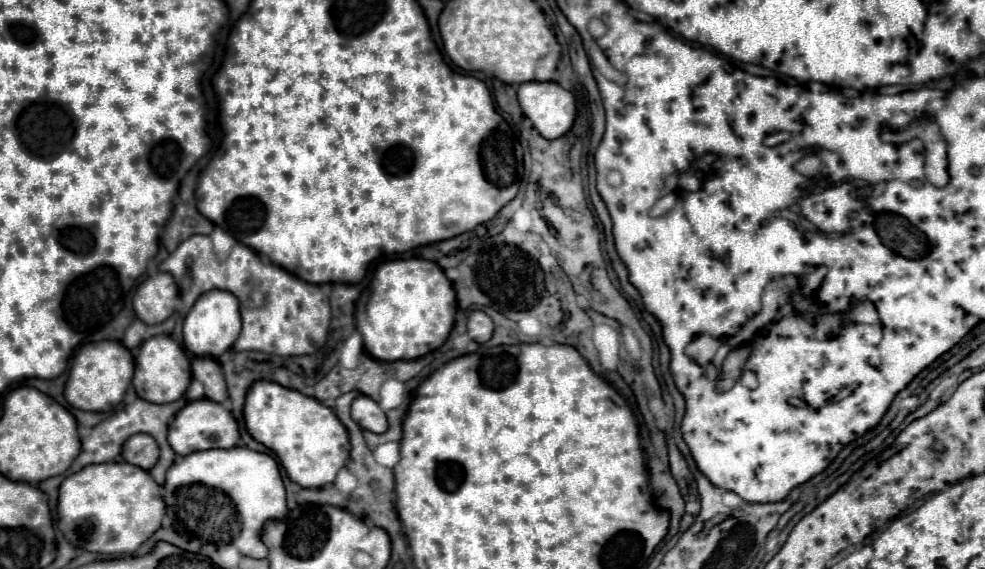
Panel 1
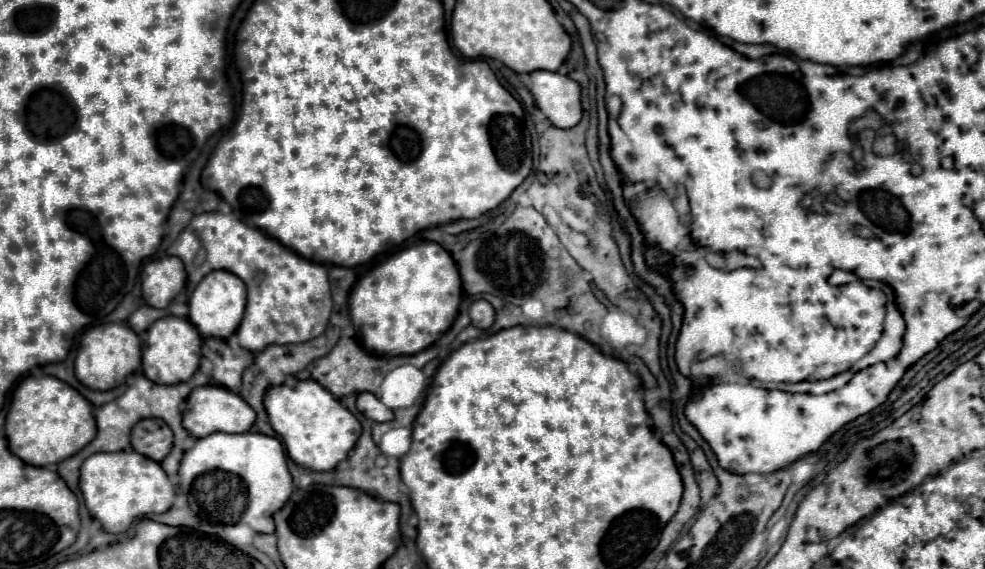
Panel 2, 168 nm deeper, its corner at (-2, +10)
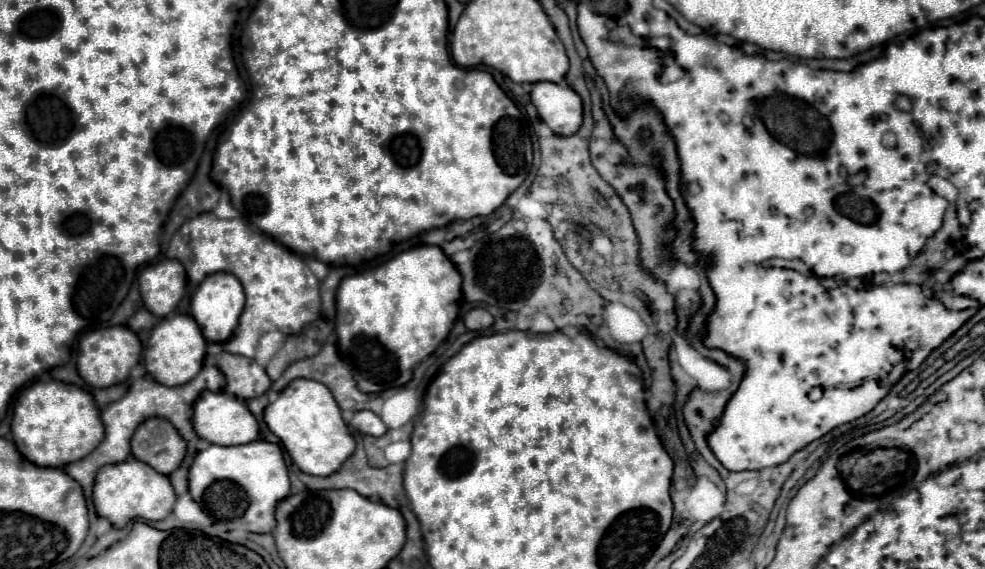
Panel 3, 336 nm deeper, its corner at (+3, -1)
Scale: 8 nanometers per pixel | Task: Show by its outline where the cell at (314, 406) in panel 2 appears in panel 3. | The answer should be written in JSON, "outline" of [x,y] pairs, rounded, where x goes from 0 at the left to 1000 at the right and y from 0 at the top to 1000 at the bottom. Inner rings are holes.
{"outline":[[[297,668],[283,699],[269,717],[269,742],[273,756],[285,770],[291,798],[310,833],[334,837],[342,830],[360,791],[360,770],[348,742],[346,717],[334,682],[322,668]]]}

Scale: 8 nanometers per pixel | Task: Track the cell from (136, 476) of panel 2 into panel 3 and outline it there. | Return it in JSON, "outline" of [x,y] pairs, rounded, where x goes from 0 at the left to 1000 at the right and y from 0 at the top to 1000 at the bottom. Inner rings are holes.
{"outline":[[[137,805],[123,815],[105,819],[98,833],[94,858],[94,882],[98,903],[113,914],[117,928],[125,928],[133,914],[165,914],[178,889],[178,865],[168,833],[157,830],[151,815],[145,815]]]}

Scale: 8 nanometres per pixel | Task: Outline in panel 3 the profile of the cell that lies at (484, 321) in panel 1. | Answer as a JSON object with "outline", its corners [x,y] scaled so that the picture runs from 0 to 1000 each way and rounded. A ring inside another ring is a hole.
{"outline":[[[480,541],[474,555],[472,555],[472,573],[480,583],[490,583],[501,569],[501,555],[490,545],[490,541]]]}

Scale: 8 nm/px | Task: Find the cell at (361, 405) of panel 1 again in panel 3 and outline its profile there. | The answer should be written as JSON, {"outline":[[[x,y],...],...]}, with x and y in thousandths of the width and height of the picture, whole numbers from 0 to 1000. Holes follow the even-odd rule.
{"outline":[[[375,721],[360,724],[356,749],[366,763],[375,763],[375,766],[389,766],[393,759],[393,749],[387,742],[387,735]]]}

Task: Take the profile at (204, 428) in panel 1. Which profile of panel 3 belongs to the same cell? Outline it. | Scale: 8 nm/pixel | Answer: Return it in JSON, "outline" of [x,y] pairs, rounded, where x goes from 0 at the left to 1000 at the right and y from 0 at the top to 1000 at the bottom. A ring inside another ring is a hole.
{"outline":[[[208,685],[196,717],[196,749],[198,759],[214,777],[214,780],[251,780],[263,770],[263,742],[253,724],[251,710],[243,703],[241,696],[235,696],[230,689],[212,689]]]}

